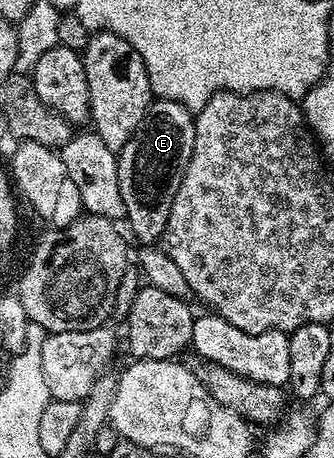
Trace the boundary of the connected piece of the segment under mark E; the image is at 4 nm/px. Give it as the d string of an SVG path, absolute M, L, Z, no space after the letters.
M161 98L152 101L131 139L118 151L117 180L121 200L125 203L124 217L138 243L151 246L166 235L169 208L177 188L181 188L185 168L193 156L194 139L193 111L185 108L185 104Z

